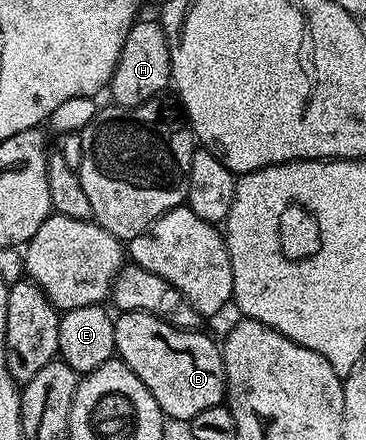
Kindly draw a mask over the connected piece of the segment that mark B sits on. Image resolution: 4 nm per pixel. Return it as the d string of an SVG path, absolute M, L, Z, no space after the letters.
M142 311L120 312L114 318L113 328L117 346L116 354L121 362L131 368L135 377L139 377L139 381L143 381L143 385L147 385L151 397L155 397L155 401L159 405L162 416L191 420L199 413L203 413L203 409L222 406L223 400L226 398L225 366L221 360L221 348L218 340L215 341L211 336L204 335L204 330L184 331L169 323L164 323L151 313Z

